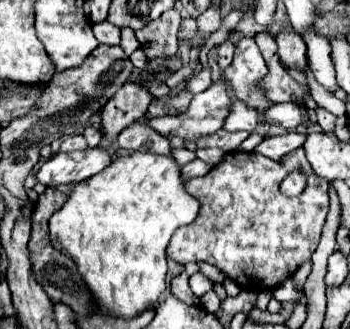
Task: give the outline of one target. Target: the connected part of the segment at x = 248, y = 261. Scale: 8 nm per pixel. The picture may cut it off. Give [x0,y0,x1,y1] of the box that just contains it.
[167,147,329,291]

